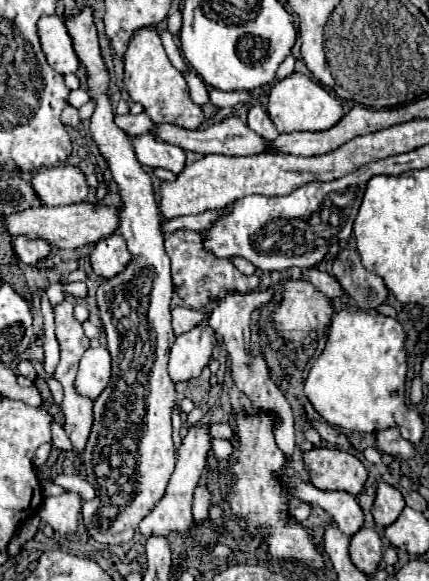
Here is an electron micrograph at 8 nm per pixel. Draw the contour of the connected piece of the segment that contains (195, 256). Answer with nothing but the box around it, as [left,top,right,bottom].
[165,230,259,310]

